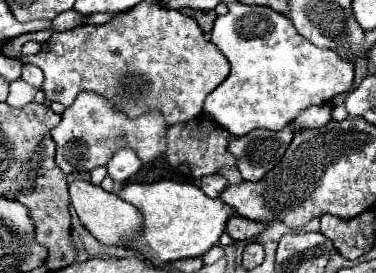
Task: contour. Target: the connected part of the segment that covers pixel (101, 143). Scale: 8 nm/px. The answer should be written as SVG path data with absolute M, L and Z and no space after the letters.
M79 93L73 105L69 105L61 123L51 129L51 137L57 143L55 163L67 175L73 171L91 171L107 165L111 155L121 147L131 147L143 163L151 163L165 153L165 131L167 123L159 111L149 111L139 119L129 119L125 113L113 109L113 105L97 93Z

